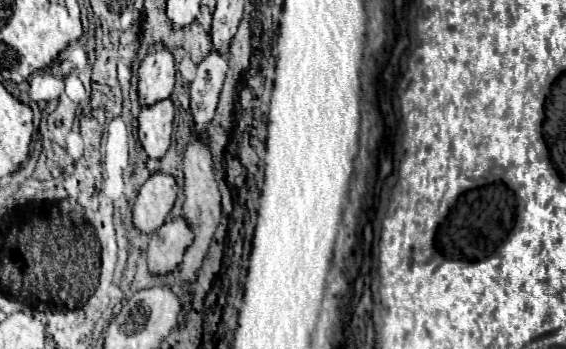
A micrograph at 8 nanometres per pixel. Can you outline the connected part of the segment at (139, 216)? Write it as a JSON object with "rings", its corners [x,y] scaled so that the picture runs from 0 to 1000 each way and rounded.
{"rings":[[[272,496],[251,530],[244,570],[233,593],[233,639],[251,673],[276,668],[304,605],[311,576],[311,519],[300,501]]]}

